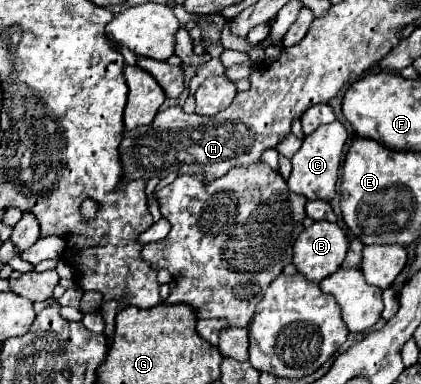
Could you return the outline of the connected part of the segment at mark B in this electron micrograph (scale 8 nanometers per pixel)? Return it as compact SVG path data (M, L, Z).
M320 220L304 228L294 244L296 270L310 282L320 282L336 272L346 256L348 238L338 224Z

